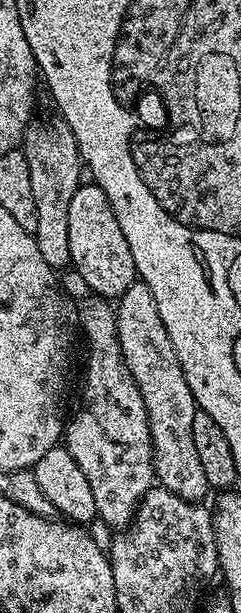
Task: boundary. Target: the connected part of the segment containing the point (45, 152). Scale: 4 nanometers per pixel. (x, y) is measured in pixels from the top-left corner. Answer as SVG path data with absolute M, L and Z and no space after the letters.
M53 118L49 124L33 122L24 131L22 151L26 166L30 166L30 187L34 206L38 210L38 254L46 258L53 270L63 270L72 263L70 258L70 198L80 189L82 157L74 134L65 120Z

